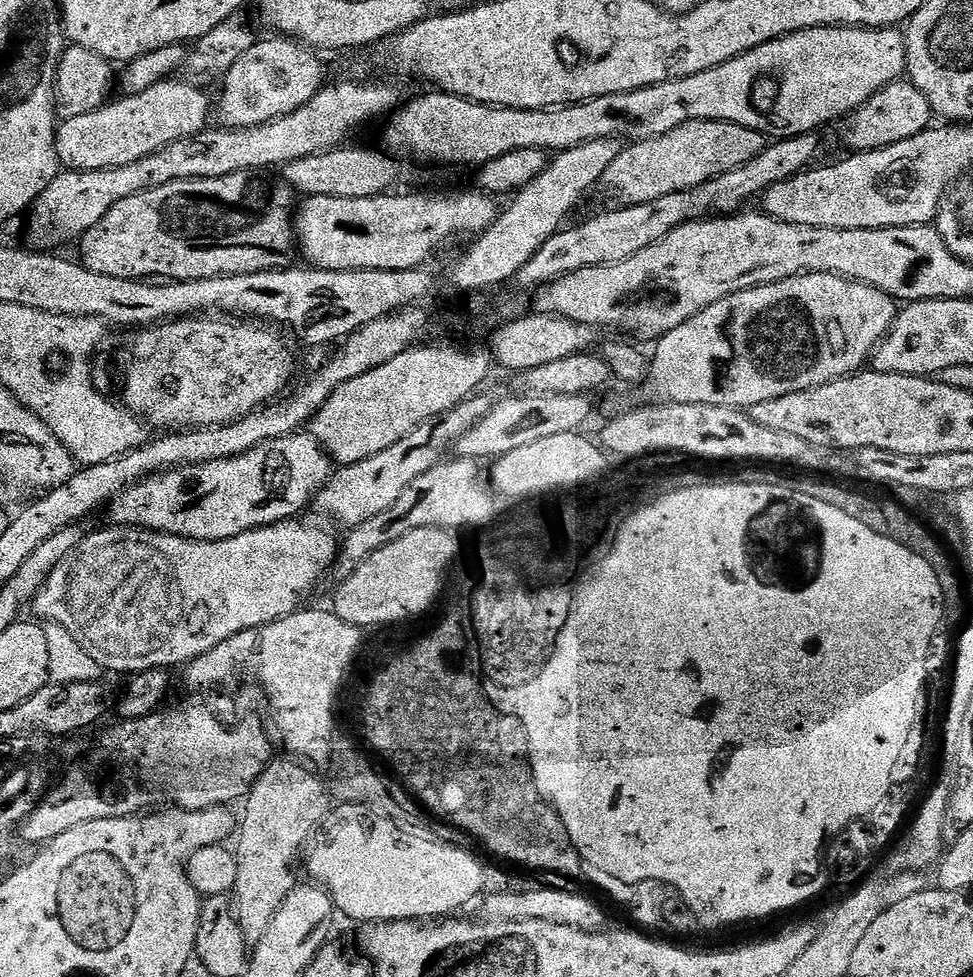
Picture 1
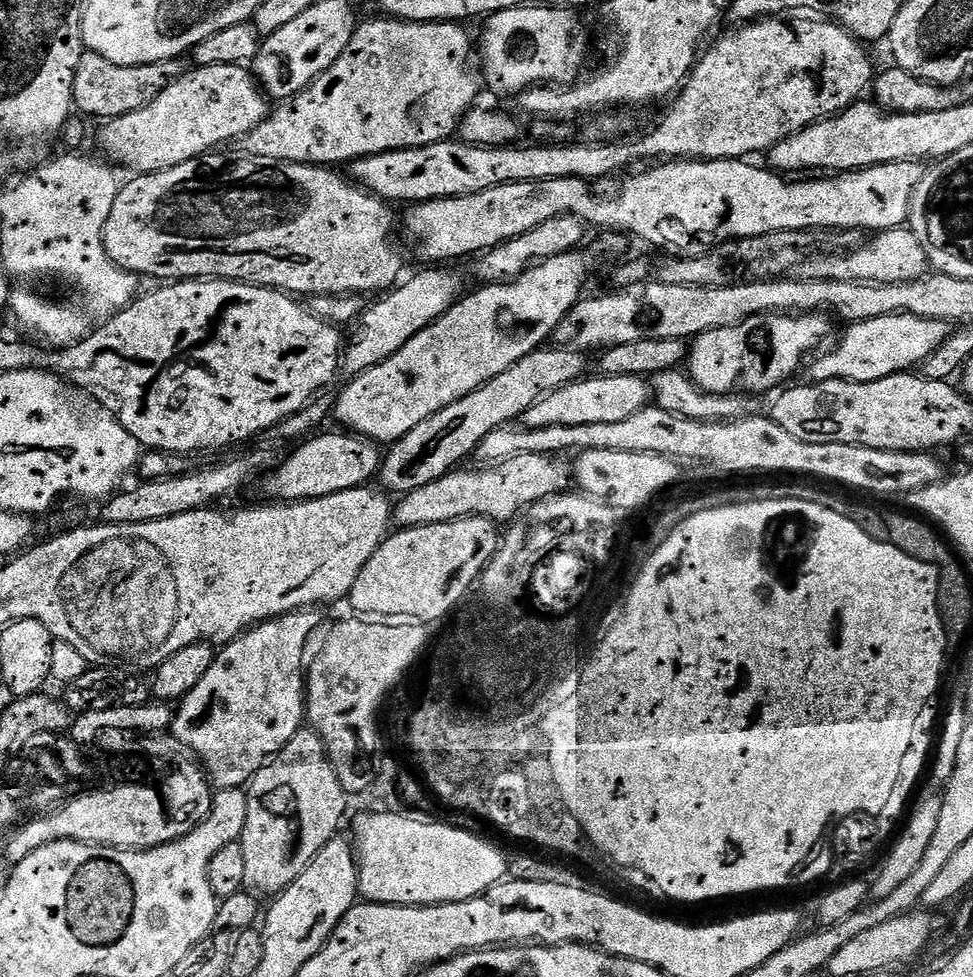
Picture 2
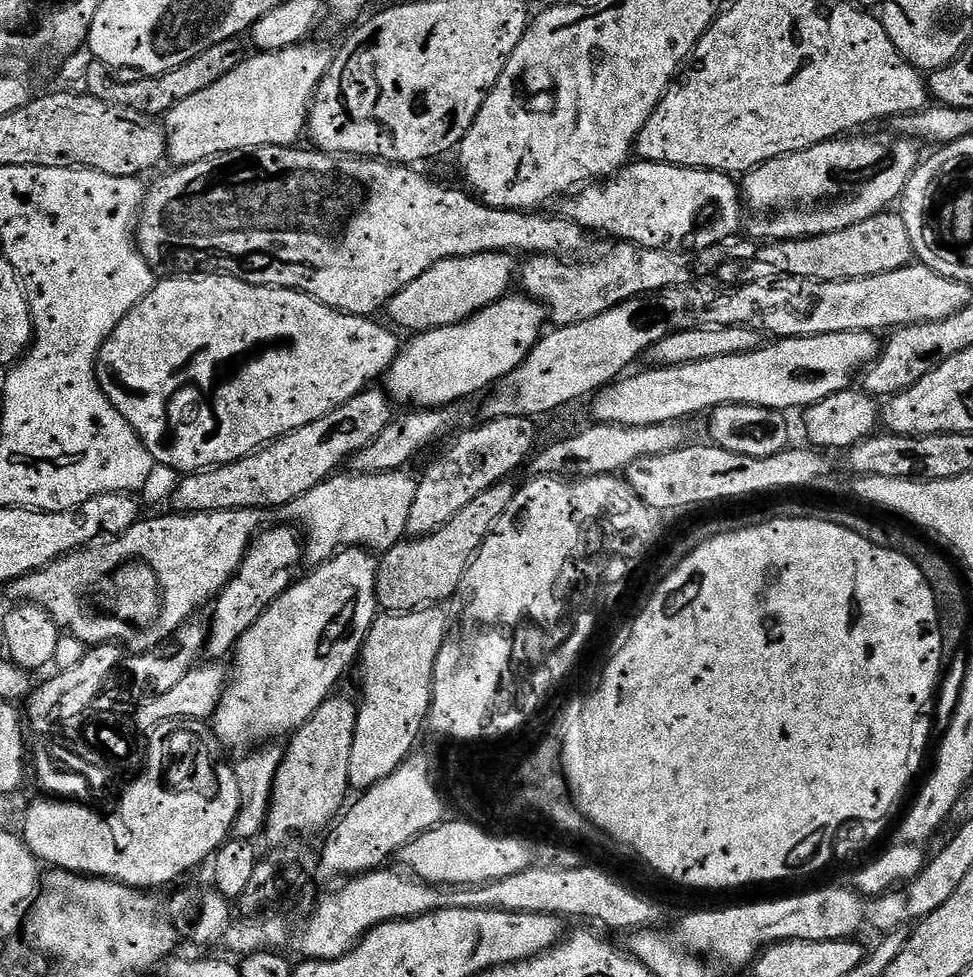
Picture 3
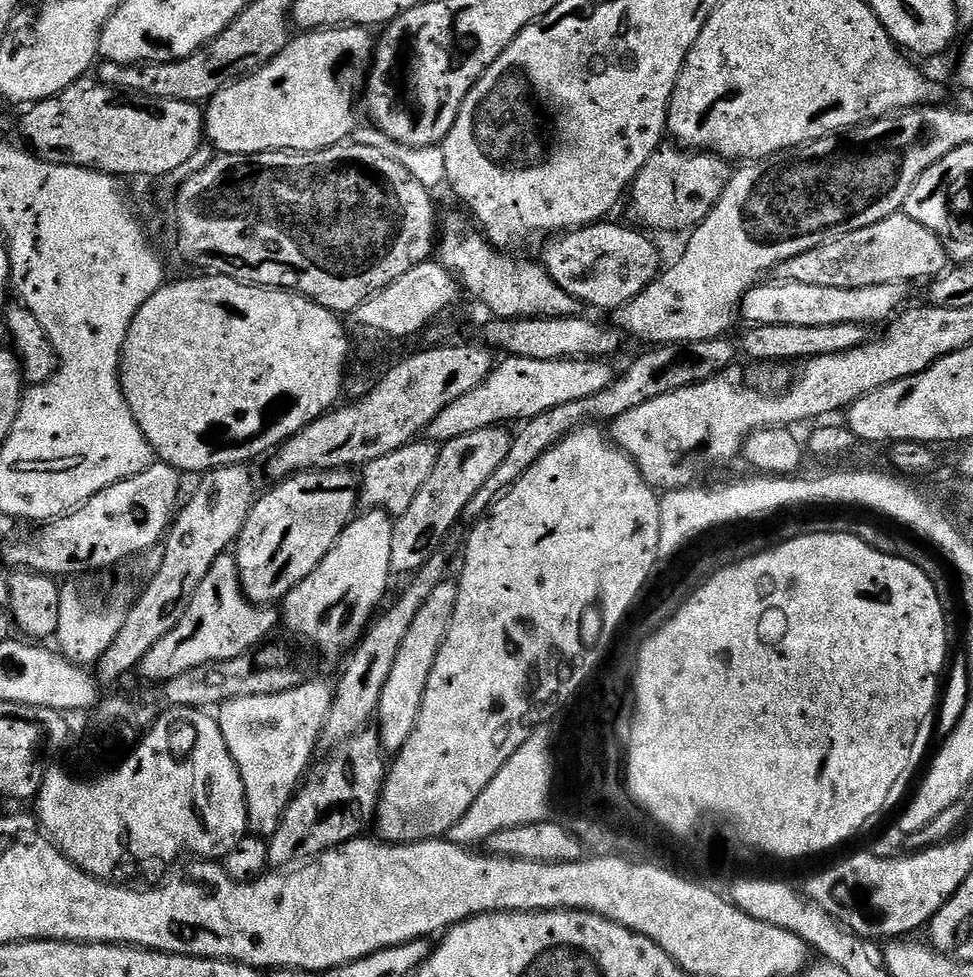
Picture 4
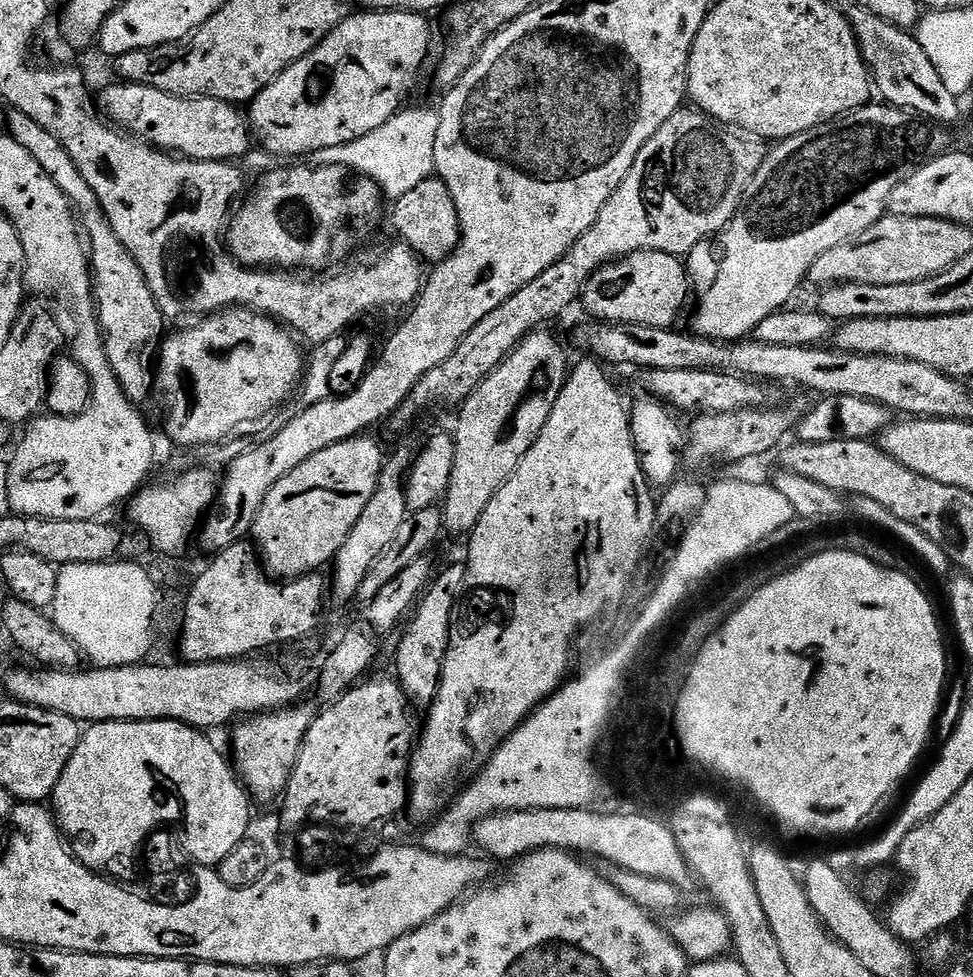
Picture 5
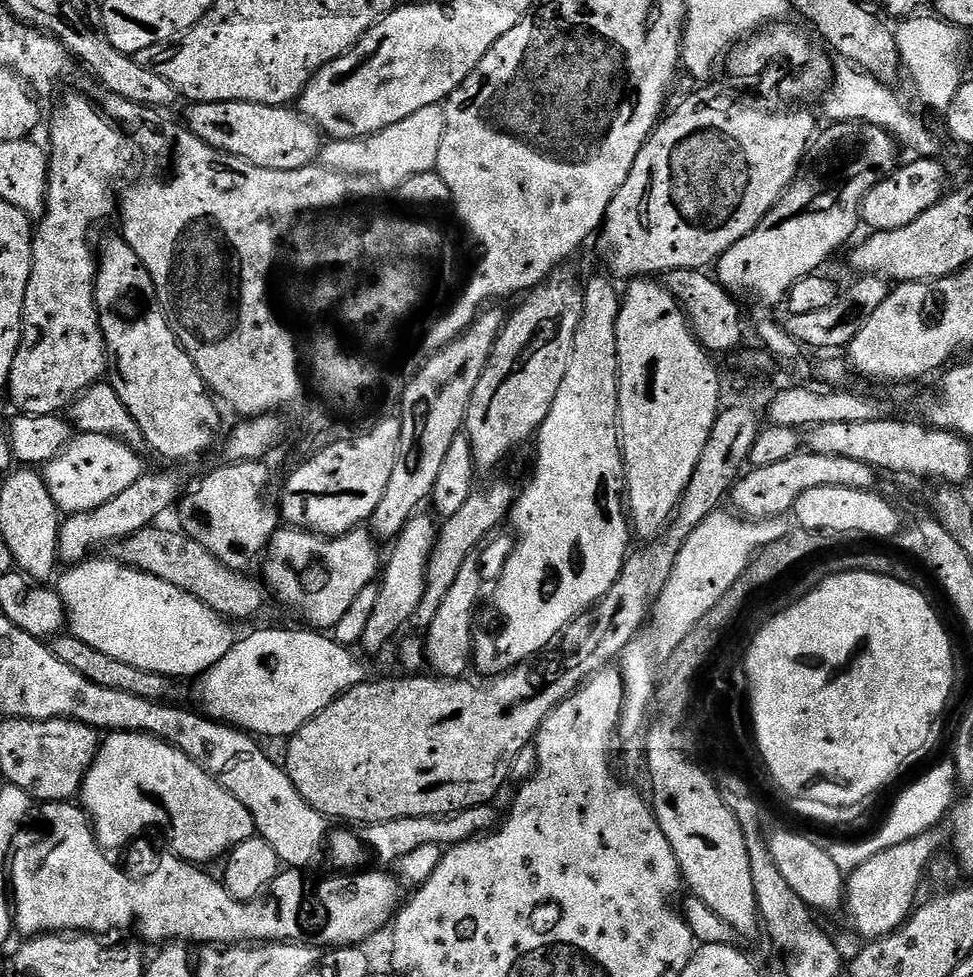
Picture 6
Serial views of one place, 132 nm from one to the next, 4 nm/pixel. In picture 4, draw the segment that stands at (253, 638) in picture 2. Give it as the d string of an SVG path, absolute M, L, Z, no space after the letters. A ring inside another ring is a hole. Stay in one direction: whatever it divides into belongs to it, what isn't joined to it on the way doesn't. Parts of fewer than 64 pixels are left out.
M364 510L352 519L342 530L330 554L318 562L314 574L294 586L294 590L290 590L290 594L284 597L283 627L317 644L322 651L332 656L339 652L347 653L363 636L377 610L385 603L388 579L394 576L390 566L393 523L393 517L379 510Z

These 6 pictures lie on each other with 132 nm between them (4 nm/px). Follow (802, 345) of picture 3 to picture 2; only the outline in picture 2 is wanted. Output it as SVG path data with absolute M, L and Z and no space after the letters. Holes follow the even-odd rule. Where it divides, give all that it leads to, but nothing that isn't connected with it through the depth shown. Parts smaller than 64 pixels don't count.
M895 312L882 318L852 322L845 328L848 329L845 330L836 352L825 351L820 354L825 356L817 355L807 365L809 381L818 384L827 380L874 382L878 378L907 372L915 369L915 364L917 367L930 359L950 335L949 325L945 321L922 318L909 312ZM593 375L593 380L581 378L539 400L522 418L525 429L546 426L594 426L594 422L626 422L650 404L650 384L639 376Z

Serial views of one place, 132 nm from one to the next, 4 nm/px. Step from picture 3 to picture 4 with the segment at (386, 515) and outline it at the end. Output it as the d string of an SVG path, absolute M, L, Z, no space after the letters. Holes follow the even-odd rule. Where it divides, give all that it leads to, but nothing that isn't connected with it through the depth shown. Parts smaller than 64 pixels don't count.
M417 438L394 450L394 454L386 454L386 458L374 458L374 462L363 465L359 473L359 503L365 509L387 512L393 518L406 514L410 502L414 502L414 494L418 494L418 490L422 490L422 482L430 478L430 470L434 470L434 462L438 462L439 453L439 447L435 443Z

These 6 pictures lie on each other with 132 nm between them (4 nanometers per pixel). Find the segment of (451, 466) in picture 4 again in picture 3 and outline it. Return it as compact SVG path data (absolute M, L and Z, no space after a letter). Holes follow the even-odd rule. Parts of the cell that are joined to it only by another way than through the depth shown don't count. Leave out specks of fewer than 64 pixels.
M507 416L497 420L484 420L477 428L464 432L419 477L414 506L410 506L407 535L415 538L437 532L458 514L478 494L490 490L495 484L507 481L520 463L537 451L535 419L526 416Z

